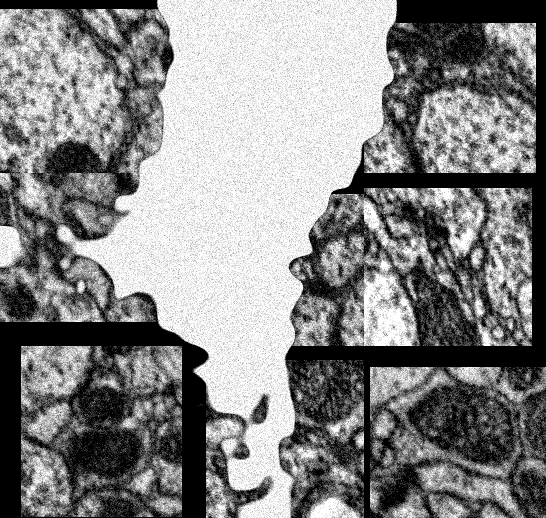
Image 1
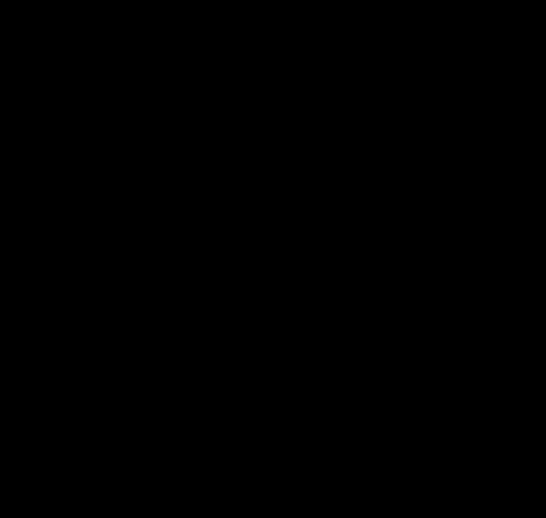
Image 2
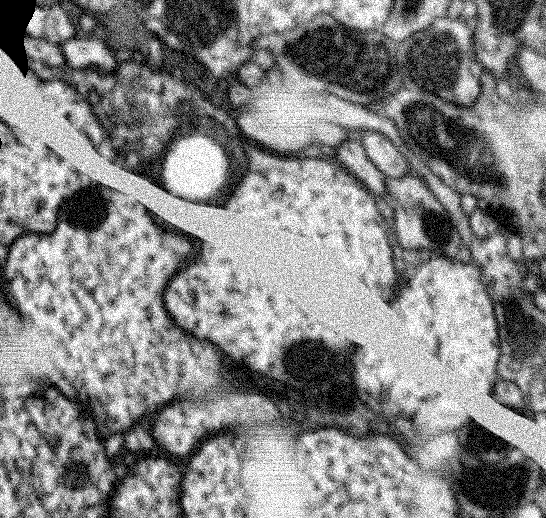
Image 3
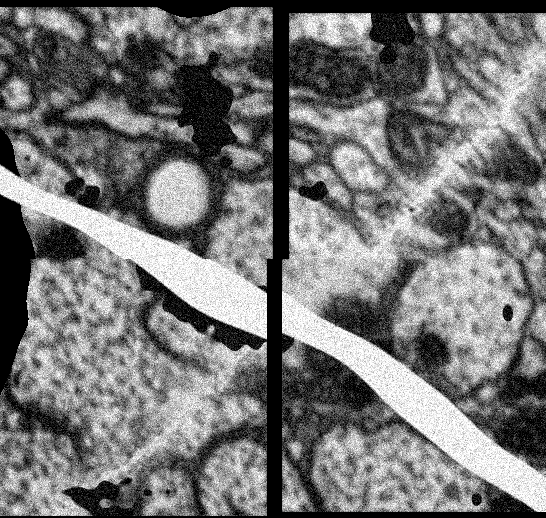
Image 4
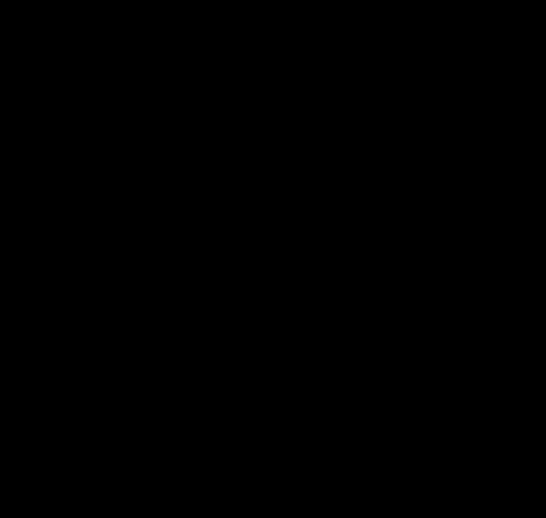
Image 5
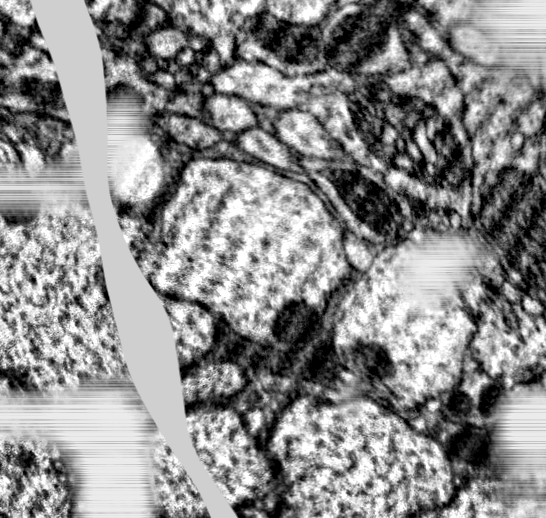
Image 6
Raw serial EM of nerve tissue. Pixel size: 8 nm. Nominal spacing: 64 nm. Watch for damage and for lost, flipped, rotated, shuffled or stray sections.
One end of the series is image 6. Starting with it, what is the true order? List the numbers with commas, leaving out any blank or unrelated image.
6, 4, 3, 1

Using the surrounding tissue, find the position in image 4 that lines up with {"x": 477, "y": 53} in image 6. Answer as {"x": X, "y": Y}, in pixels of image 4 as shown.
{"x": 500, "y": 85}

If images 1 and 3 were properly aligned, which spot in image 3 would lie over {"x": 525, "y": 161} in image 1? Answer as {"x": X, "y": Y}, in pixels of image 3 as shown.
{"x": 395, "y": 507}

